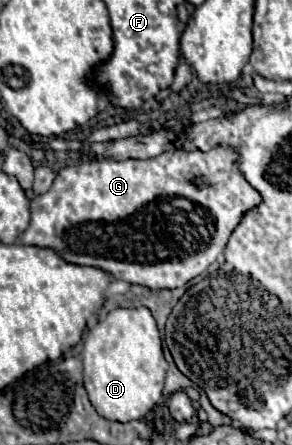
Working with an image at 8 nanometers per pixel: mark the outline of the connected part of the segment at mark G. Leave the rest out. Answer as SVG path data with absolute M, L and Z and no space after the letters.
M218 146L212 148L210 152L188 152L188 150L168 150L162 152L156 158L146 158L146 160L124 160L124 162L114 162L114 160L92 160L92 158L84 158L74 166L66 166L62 168L56 178L54 184L50 186L50 190L42 196L36 196L30 202L30 226L28 230L20 236L22 244L32 244L32 246L40 246L40 248L52 248L58 252L58 256L64 262L70 264L78 264L78 266L94 266L100 268L108 274L112 274L116 280L124 280L130 284L142 284L148 288L180 288L184 286L188 280L196 278L198 274L202 274L212 262L216 262L216 258L224 252L226 242L232 234L232 230L238 226L242 214L246 214L250 208L254 208L256 204L260 204L260 196L258 192L244 180L244 176L240 174L238 166L236 166L236 154L230 148Z

